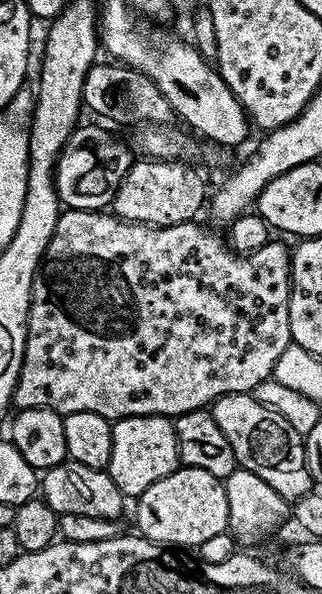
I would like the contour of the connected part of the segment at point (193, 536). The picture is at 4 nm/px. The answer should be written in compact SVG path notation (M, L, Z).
M181 465L162 477L162 481L154 481L135 503L135 530L152 543L162 543L173 549L198 549L202 541L229 530L224 483L214 477L214 473L206 473L206 469Z

